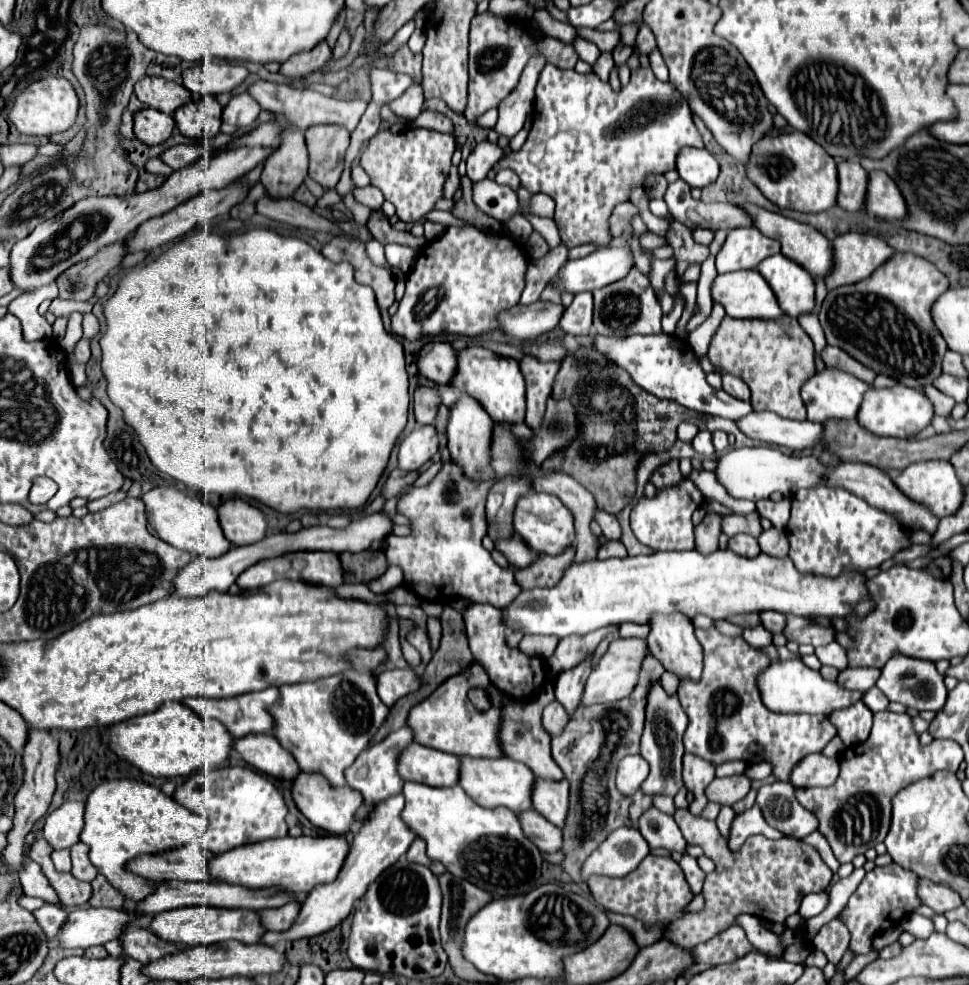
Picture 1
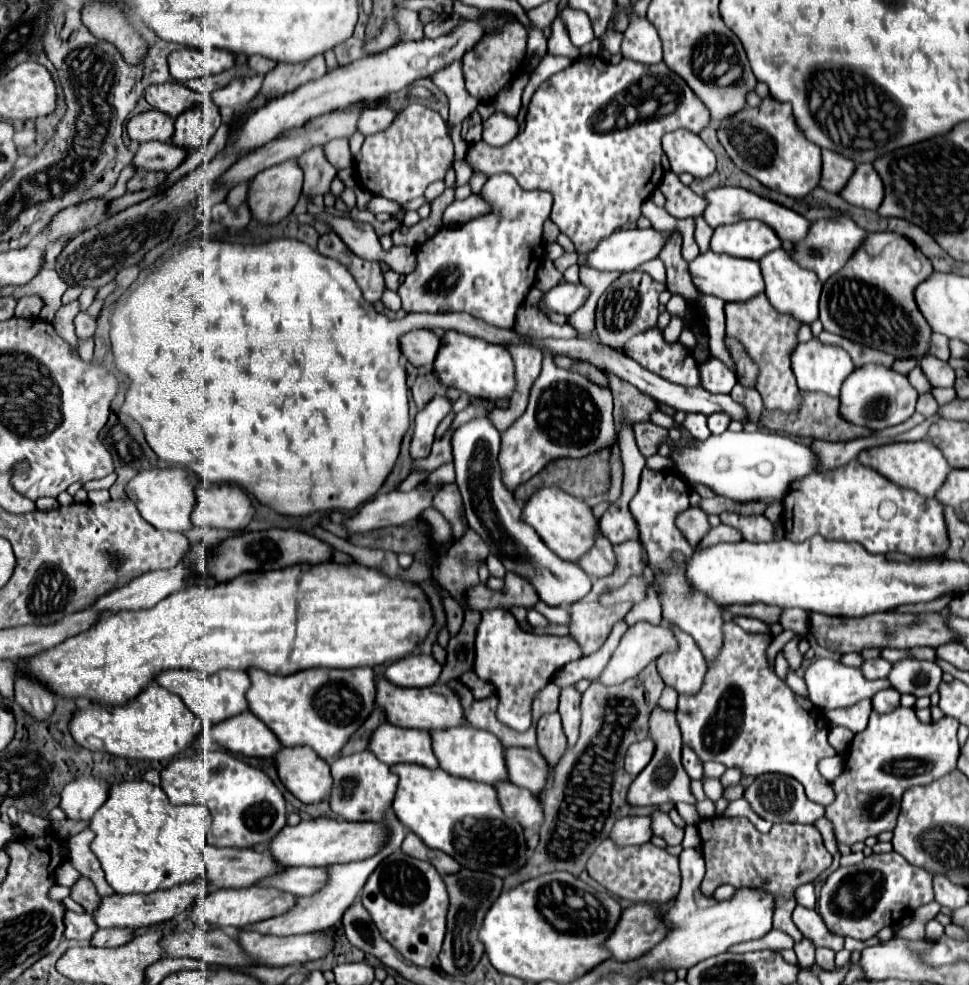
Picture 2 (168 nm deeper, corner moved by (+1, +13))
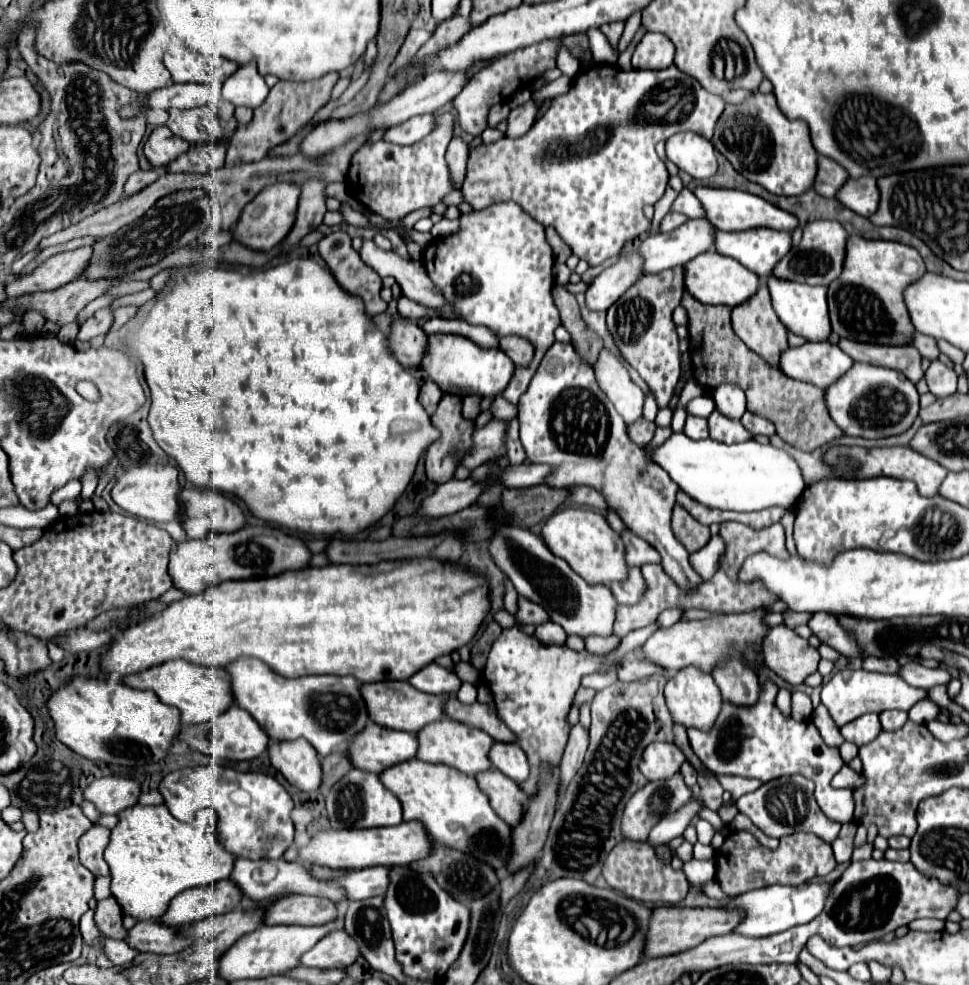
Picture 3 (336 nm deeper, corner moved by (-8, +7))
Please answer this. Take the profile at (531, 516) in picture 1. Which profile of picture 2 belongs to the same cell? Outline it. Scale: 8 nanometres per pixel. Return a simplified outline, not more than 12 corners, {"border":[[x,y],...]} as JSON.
{"border":[[539,488],[523,520],[563,560],[591,546],[597,520],[585,500]]}

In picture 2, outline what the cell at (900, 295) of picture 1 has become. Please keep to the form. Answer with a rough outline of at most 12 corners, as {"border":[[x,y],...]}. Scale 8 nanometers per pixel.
{"border":[[869,234],[823,284],[823,330],[897,360],[929,354],[913,292],[935,270]]}

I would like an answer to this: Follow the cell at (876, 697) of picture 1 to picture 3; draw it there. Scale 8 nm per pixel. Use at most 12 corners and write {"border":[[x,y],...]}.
{"border":[[902,710],[880,714],[882,730],[900,730],[908,720]]}

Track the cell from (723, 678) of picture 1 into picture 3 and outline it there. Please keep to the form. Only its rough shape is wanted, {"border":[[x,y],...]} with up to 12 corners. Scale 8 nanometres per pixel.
{"border":[[766,682],[754,706],[724,702],[710,732],[688,730],[716,776],[814,780],[822,812],[854,814],[844,766],[814,724],[784,718]]}

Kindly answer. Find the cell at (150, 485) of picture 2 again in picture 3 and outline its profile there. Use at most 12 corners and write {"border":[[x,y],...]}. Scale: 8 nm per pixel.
{"border":[[134,466],[116,478],[112,500],[150,522],[180,514],[178,470]]}

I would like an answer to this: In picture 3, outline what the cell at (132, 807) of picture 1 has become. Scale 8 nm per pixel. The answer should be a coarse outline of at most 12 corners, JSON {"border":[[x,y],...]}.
{"border":[[216,810],[120,814],[104,860],[122,914],[160,918],[226,880]]}

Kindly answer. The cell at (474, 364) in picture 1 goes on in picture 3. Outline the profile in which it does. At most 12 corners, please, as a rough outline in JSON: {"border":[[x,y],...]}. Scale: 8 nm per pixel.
{"border":[[430,334],[420,366],[444,392],[498,394],[514,364],[502,350]]}

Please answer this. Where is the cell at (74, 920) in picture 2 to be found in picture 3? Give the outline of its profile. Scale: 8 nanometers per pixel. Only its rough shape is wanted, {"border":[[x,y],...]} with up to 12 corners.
{"border":[[106,938],[102,950],[116,966],[128,966],[140,954],[122,940]]}

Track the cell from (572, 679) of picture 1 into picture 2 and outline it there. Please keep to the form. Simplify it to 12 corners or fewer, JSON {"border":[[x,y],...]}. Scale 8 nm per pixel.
{"border":[[561,688],[559,714],[569,744],[579,738],[581,692]]}

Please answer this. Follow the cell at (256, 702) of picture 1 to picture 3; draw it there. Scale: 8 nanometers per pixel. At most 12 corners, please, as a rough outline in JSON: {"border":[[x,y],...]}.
{"border":[[164,662],[124,684],[152,690],[182,724],[234,704],[226,670]]}

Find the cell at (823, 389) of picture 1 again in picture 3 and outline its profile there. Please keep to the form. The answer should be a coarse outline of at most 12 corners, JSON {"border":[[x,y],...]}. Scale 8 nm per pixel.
{"border":[[806,342],[780,370],[826,390],[854,364],[836,344]]}

